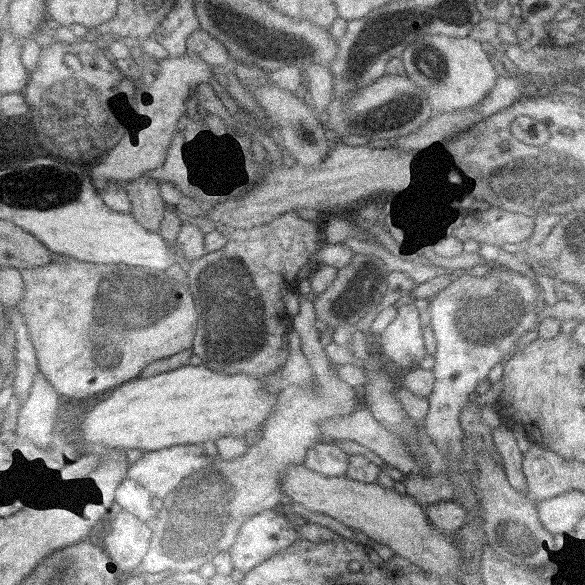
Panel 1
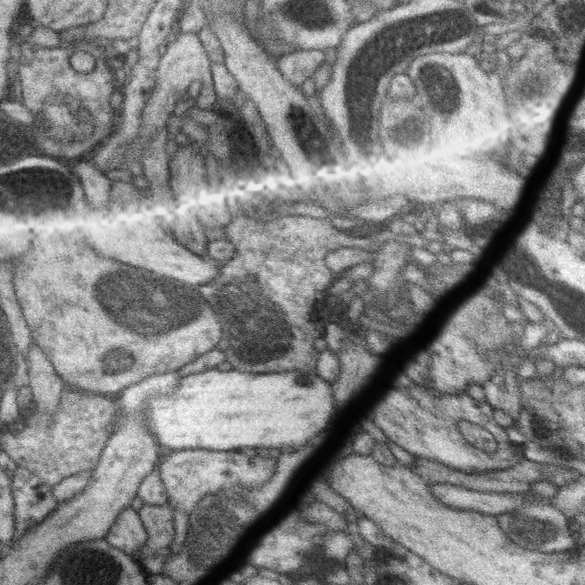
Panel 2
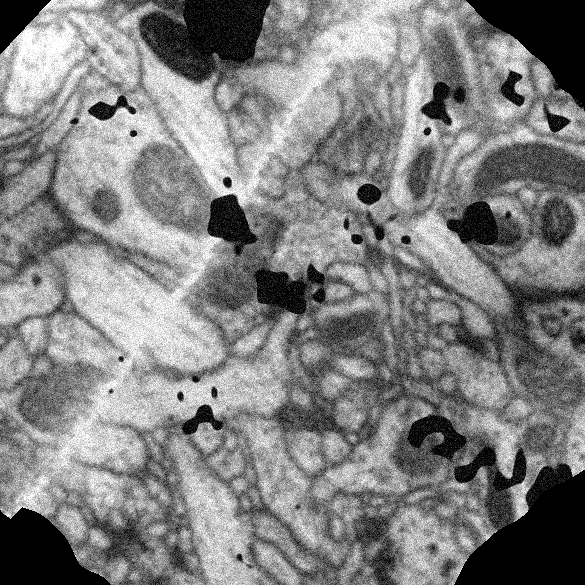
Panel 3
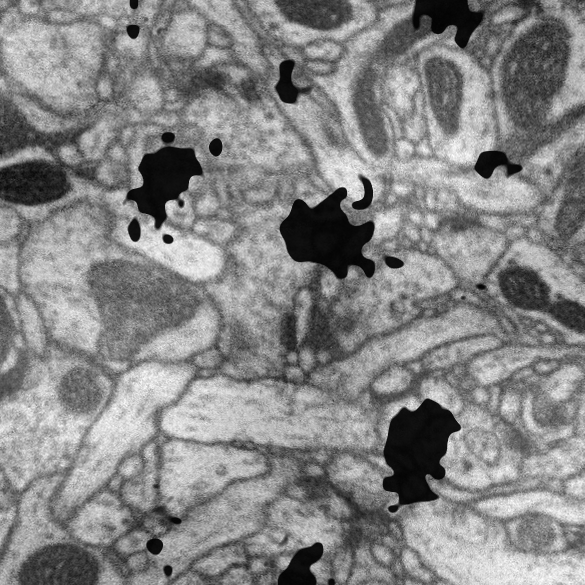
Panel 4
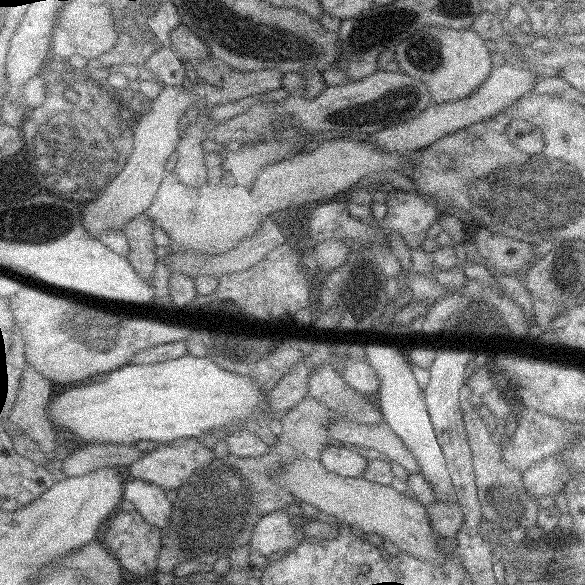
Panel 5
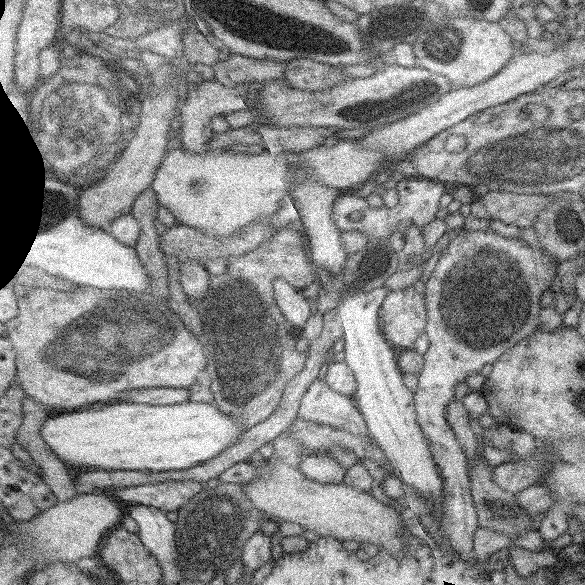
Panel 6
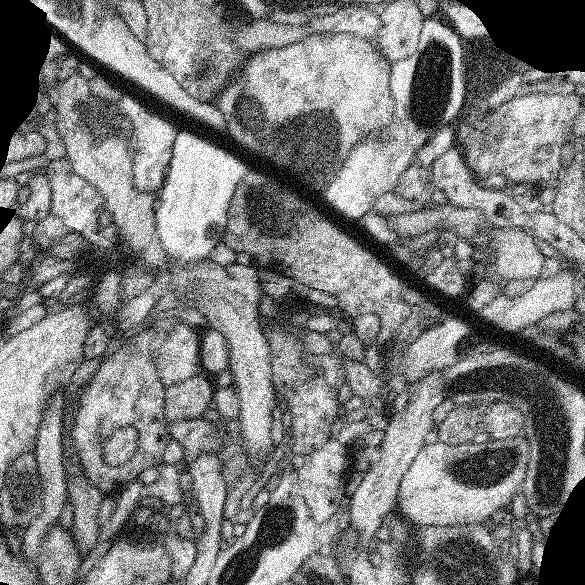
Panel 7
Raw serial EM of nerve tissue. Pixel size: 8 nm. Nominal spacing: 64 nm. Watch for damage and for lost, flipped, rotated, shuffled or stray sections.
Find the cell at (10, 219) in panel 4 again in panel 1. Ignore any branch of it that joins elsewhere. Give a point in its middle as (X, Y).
(4, 244)

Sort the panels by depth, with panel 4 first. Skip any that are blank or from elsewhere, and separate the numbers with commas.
4, 7, 2, 3, 1, 5, 6

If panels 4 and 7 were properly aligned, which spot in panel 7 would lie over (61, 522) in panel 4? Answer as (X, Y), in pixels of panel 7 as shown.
(101, 33)

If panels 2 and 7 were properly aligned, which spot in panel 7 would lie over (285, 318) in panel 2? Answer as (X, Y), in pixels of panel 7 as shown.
(285, 241)

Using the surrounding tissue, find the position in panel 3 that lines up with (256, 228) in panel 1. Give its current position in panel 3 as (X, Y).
(315, 205)

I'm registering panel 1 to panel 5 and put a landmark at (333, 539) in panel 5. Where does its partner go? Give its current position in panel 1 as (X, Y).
(318, 538)

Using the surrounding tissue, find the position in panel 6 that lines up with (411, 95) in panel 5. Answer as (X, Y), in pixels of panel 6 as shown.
(427, 89)

